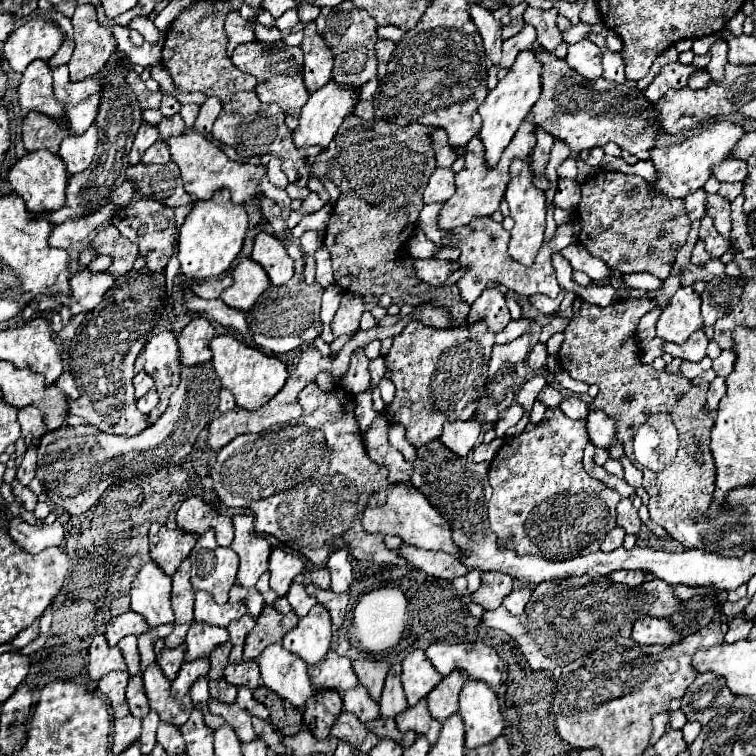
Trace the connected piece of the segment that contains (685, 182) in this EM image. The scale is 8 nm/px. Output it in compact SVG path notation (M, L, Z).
M709 120L703 124L695 134L687 136L683 142L671 144L671 146L657 146L651 152L651 162L657 168L659 180L651 184L657 192L667 194L669 198L685 198L687 194L703 188L703 184L711 178L711 168L725 160L729 152L735 148L735 144L745 134L745 128L741 124L733 124L729 120Z

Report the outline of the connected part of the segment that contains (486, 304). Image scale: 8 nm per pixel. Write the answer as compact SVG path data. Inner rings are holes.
M497 286L485 288L483 294L471 304L471 312L469 312L467 320L469 320L469 324L473 324L477 320L485 320L493 332L503 330L509 324L511 316L505 306L505 296L501 294L501 290Z

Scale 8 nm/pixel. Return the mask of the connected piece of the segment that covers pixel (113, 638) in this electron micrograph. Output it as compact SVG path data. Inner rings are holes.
M127 610L127 612L119 614L117 618L113 618L107 624L105 636L107 636L107 642L111 646L115 646L123 636L127 636L127 634L139 636L139 634L143 634L147 630L149 630L149 624L145 622L145 618L139 616L139 614L135 614L135 612L131 612L131 610Z

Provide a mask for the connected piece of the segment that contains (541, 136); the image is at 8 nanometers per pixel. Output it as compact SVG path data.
M537 128L537 144L535 144L533 156L531 156L531 168L537 178L545 176L545 166L549 162L549 154L551 154L553 144L555 144L555 138L551 134L547 134L545 130Z

